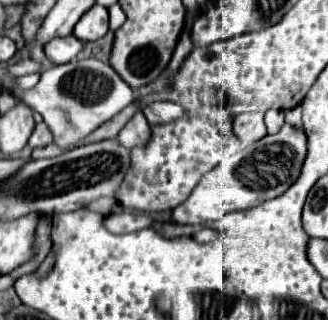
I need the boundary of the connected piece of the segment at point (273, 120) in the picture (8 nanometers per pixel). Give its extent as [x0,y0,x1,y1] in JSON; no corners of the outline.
[266,109,284,133]

